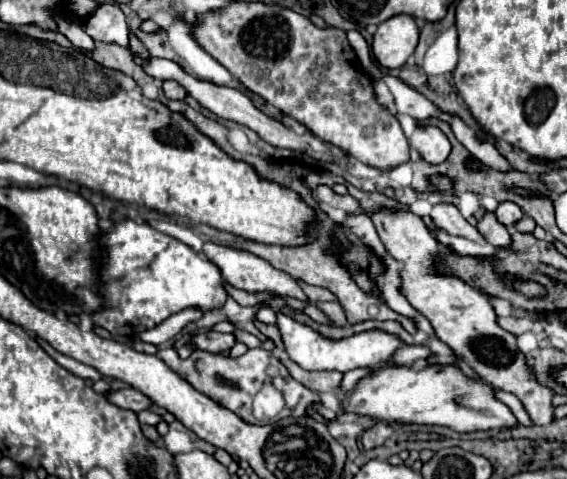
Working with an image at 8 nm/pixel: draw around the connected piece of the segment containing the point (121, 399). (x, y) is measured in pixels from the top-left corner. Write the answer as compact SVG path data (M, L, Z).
M124 388L124 390L110 392L110 394L108 394L108 400L114 402L116 406L120 406L120 408L134 410L134 412L148 410L148 408L152 408L152 404L154 404L146 394L142 394L142 392L136 390L136 388Z

